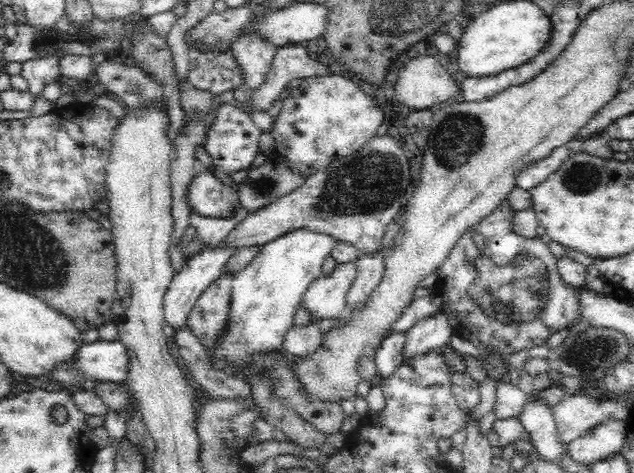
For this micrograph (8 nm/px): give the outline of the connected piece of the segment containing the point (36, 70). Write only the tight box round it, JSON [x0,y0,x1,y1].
[20,54,61,101]

